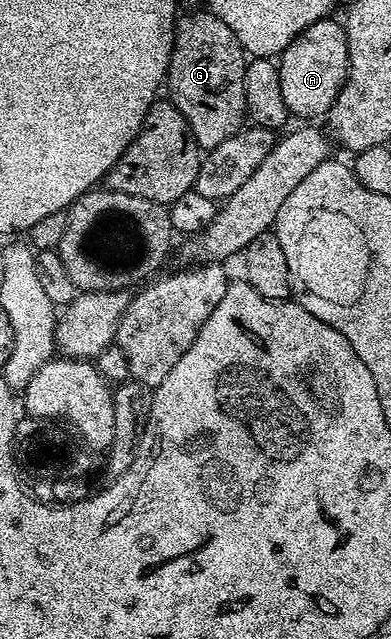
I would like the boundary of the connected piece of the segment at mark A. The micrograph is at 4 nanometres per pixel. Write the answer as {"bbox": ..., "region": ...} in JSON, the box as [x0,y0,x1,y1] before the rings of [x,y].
{"bbox":[279,16,349,120],"region":[[[330,16],[320,18],[315,24],[308,26],[299,36],[295,36],[295,40],[291,40],[289,47],[279,56],[279,84],[283,84],[283,100],[287,100],[287,108],[290,115],[301,118],[303,120],[313,120],[309,118],[317,118],[328,115],[329,110],[335,104],[335,100],[339,96],[339,92],[343,88],[343,84],[349,75],[349,49],[347,48],[347,36],[345,35],[345,27],[340,21],[335,20],[336,17]]]}

